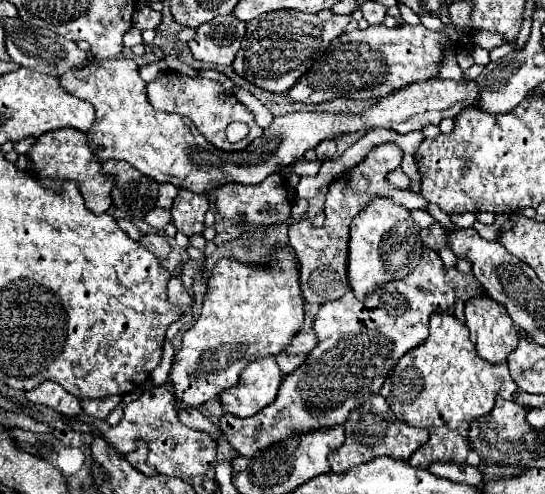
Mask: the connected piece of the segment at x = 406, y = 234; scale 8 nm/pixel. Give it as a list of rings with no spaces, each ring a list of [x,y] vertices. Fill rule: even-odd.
[[[375,197],[371,203],[367,203],[367,209],[363,209],[353,221],[351,221],[351,241],[349,241],[349,283],[357,299],[365,299],[371,295],[379,285],[403,279],[411,269],[417,267],[421,259],[423,241],[419,239],[419,225],[413,221],[411,211],[403,205],[397,205],[393,199],[387,197]]]

